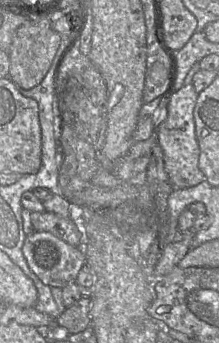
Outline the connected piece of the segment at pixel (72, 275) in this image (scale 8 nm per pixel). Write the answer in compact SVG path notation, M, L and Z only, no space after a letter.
M33 231L26 236L23 255L37 277L51 287L75 282L86 264L82 247L74 247L50 232Z

